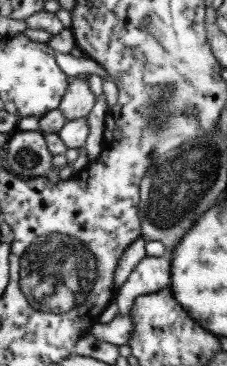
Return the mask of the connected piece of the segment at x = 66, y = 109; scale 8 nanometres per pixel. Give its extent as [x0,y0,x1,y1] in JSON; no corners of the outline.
[58,76,95,121]

